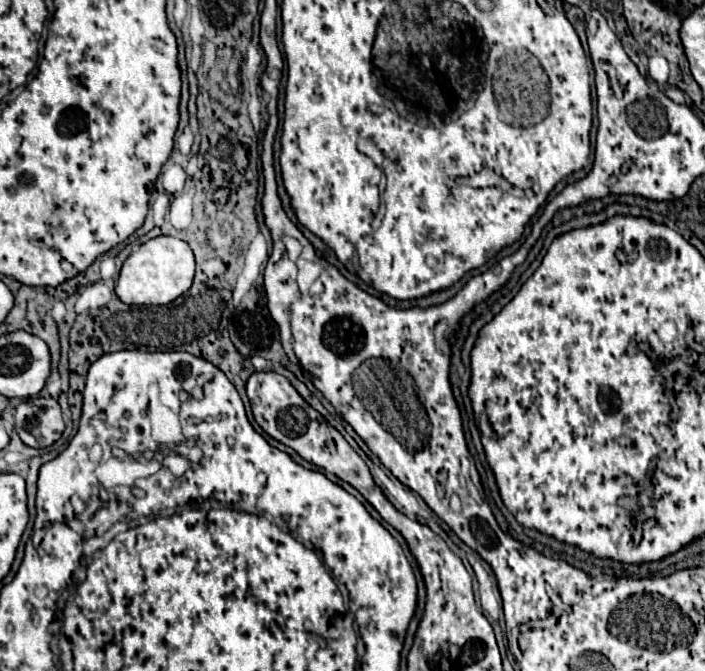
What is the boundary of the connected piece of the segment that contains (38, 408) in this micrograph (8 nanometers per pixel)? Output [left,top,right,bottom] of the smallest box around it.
[15,396,65,448]

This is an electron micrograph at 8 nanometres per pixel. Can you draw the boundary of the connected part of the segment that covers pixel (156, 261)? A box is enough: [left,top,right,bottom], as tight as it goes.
[115,236,195,306]

